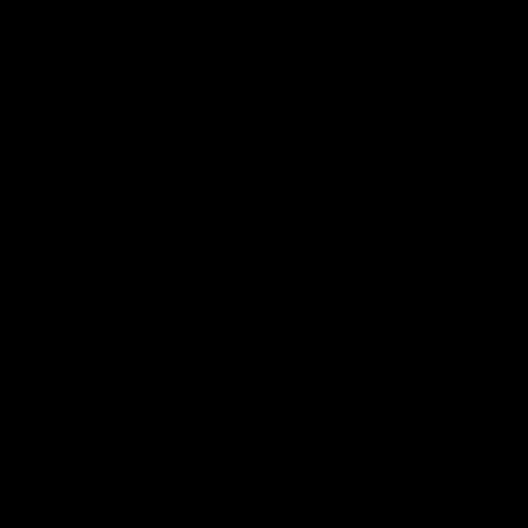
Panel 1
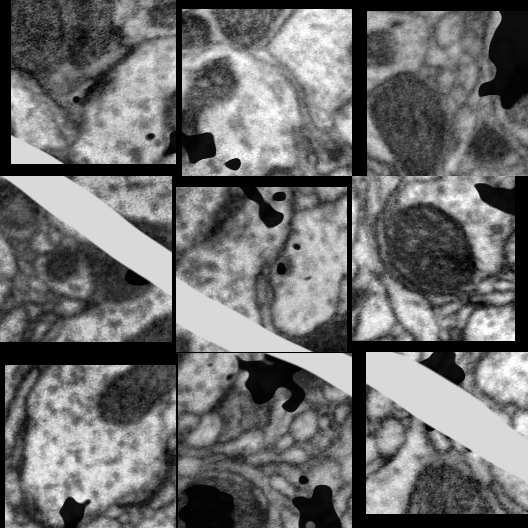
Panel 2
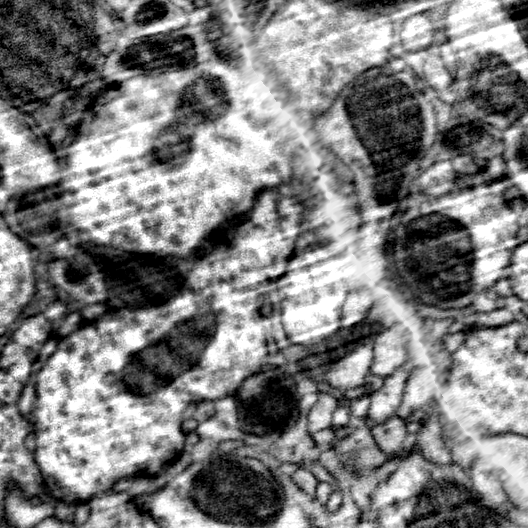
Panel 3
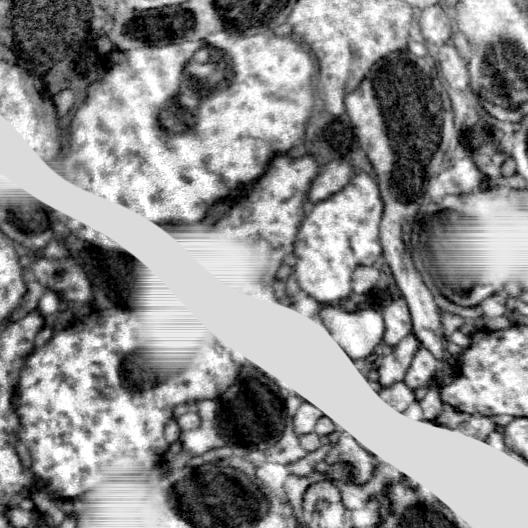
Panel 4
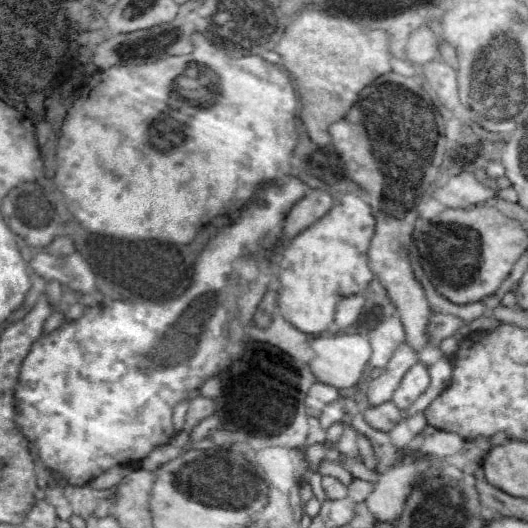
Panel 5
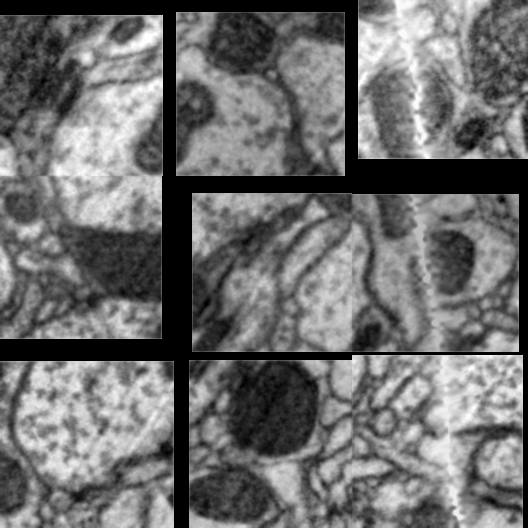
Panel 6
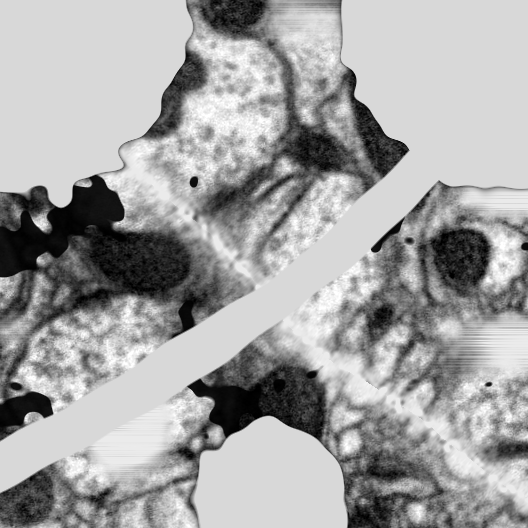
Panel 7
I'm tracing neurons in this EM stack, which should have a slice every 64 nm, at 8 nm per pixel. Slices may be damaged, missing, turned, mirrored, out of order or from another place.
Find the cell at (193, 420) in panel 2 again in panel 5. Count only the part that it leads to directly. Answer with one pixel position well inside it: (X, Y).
(201, 408)

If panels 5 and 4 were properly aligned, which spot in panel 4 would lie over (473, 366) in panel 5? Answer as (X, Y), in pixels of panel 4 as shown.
(479, 357)

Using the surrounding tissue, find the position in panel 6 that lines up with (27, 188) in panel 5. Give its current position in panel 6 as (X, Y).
(15, 183)

